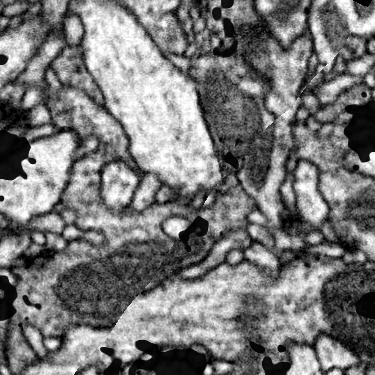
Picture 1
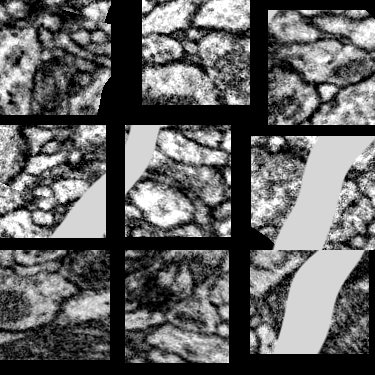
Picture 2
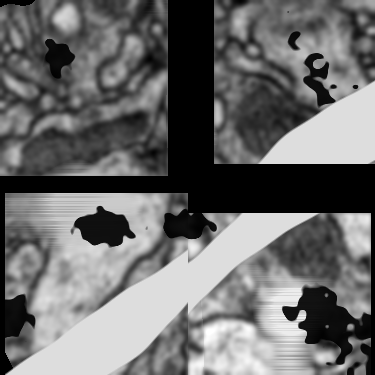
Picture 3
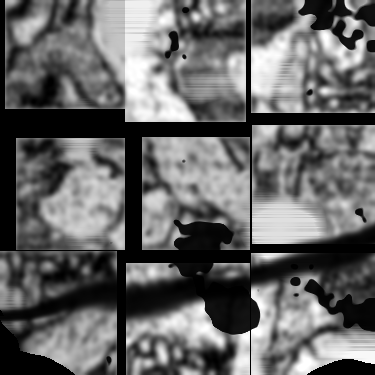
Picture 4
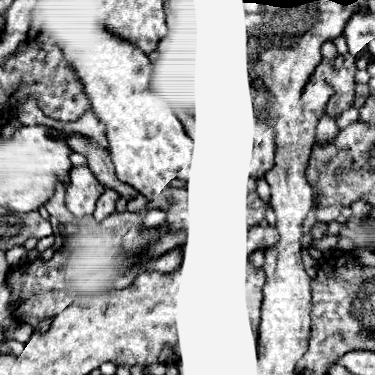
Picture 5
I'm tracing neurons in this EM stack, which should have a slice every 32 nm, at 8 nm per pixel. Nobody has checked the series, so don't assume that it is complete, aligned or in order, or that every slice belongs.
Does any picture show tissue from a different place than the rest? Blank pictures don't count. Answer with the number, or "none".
2

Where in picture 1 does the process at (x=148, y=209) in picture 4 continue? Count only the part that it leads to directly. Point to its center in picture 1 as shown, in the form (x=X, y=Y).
(x=119, y=183)

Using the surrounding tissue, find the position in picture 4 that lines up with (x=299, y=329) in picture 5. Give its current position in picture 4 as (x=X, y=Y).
(x=267, y=319)

